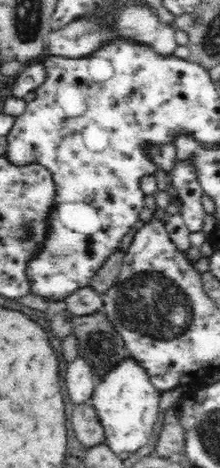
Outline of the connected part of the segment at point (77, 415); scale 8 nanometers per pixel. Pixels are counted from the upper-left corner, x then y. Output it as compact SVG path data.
M92 402L74 406L70 422L74 424L74 432L80 444L90 448L105 442L104 425Z

